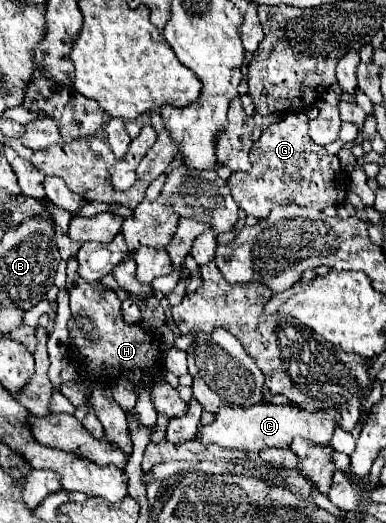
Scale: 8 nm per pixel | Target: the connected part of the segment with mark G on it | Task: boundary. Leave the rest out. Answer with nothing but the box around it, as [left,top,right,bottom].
[228,112,348,220]

